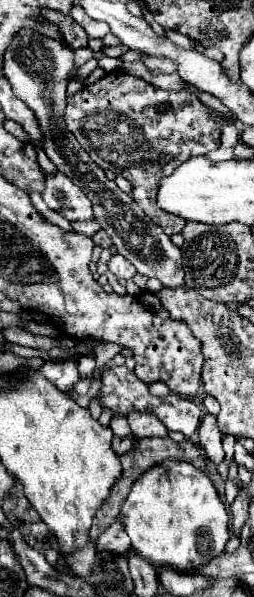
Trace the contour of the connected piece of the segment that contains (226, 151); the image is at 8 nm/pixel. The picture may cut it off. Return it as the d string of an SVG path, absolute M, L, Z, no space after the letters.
M223 135L223 143L221 143L221 147L217 149L217 151L213 151L213 153L209 153L207 157L209 159L233 159L235 155L233 155L233 149L235 149L235 145L237 145L237 139L233 137L233 139L225 139L225 135Z

